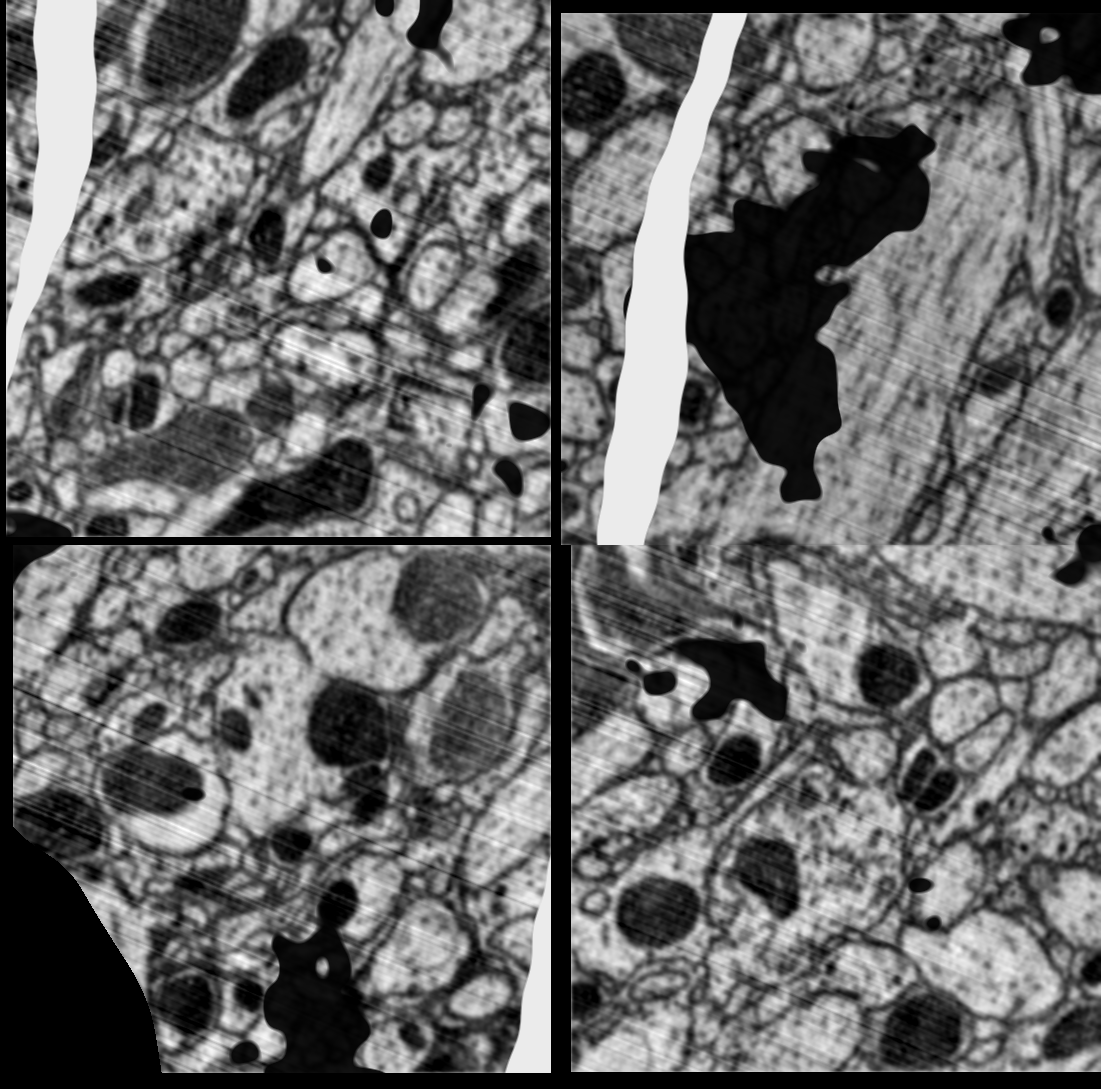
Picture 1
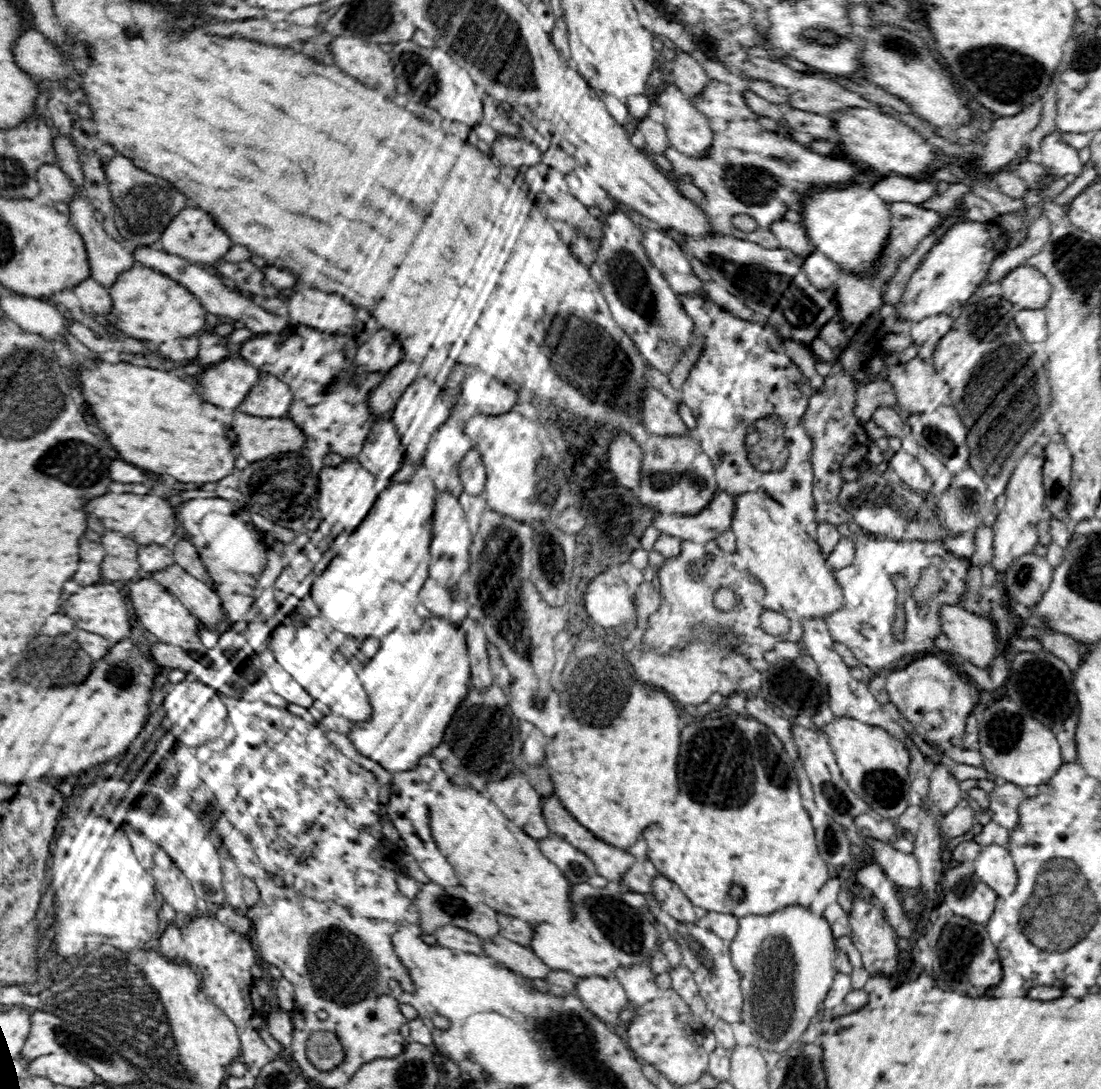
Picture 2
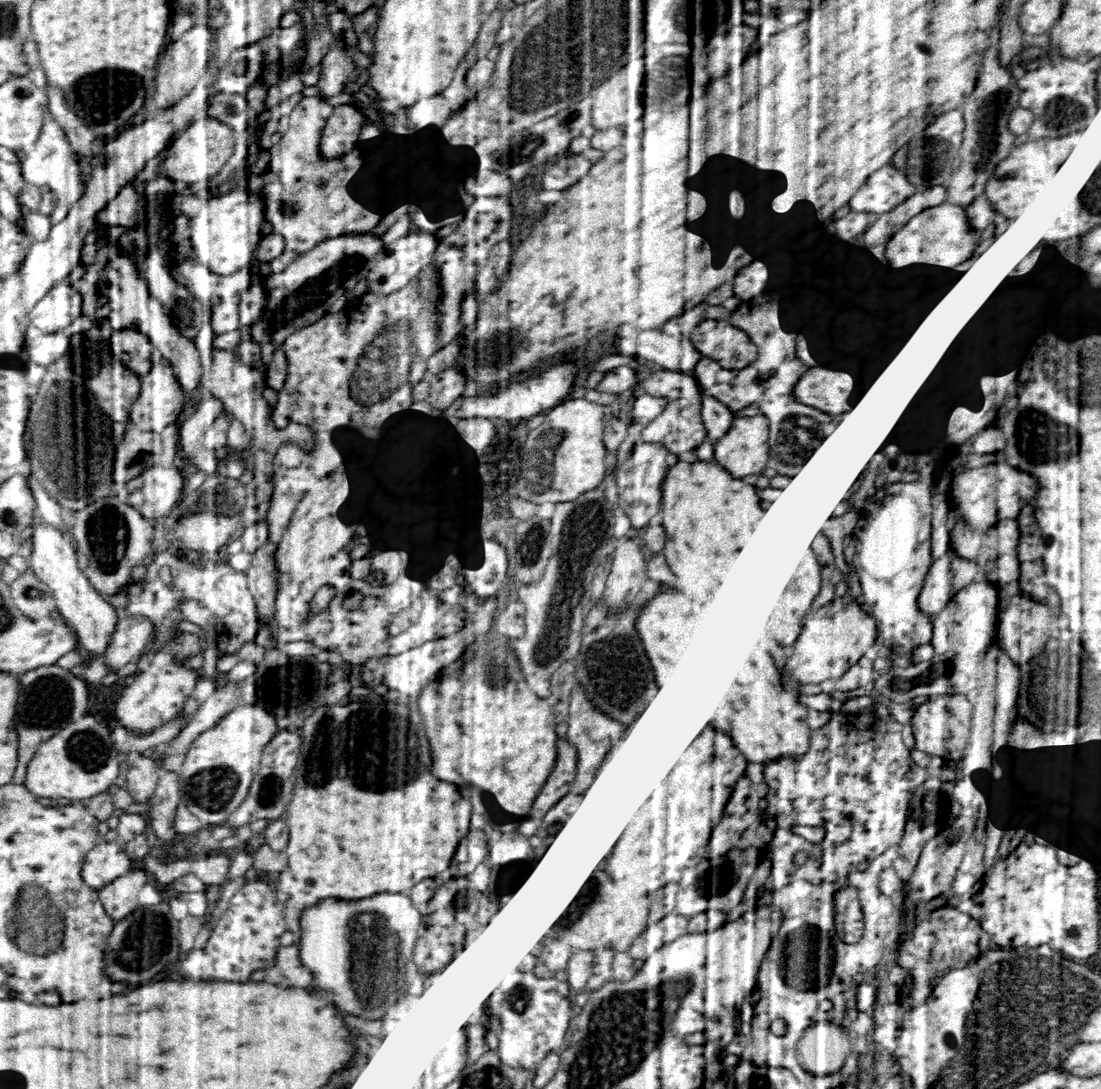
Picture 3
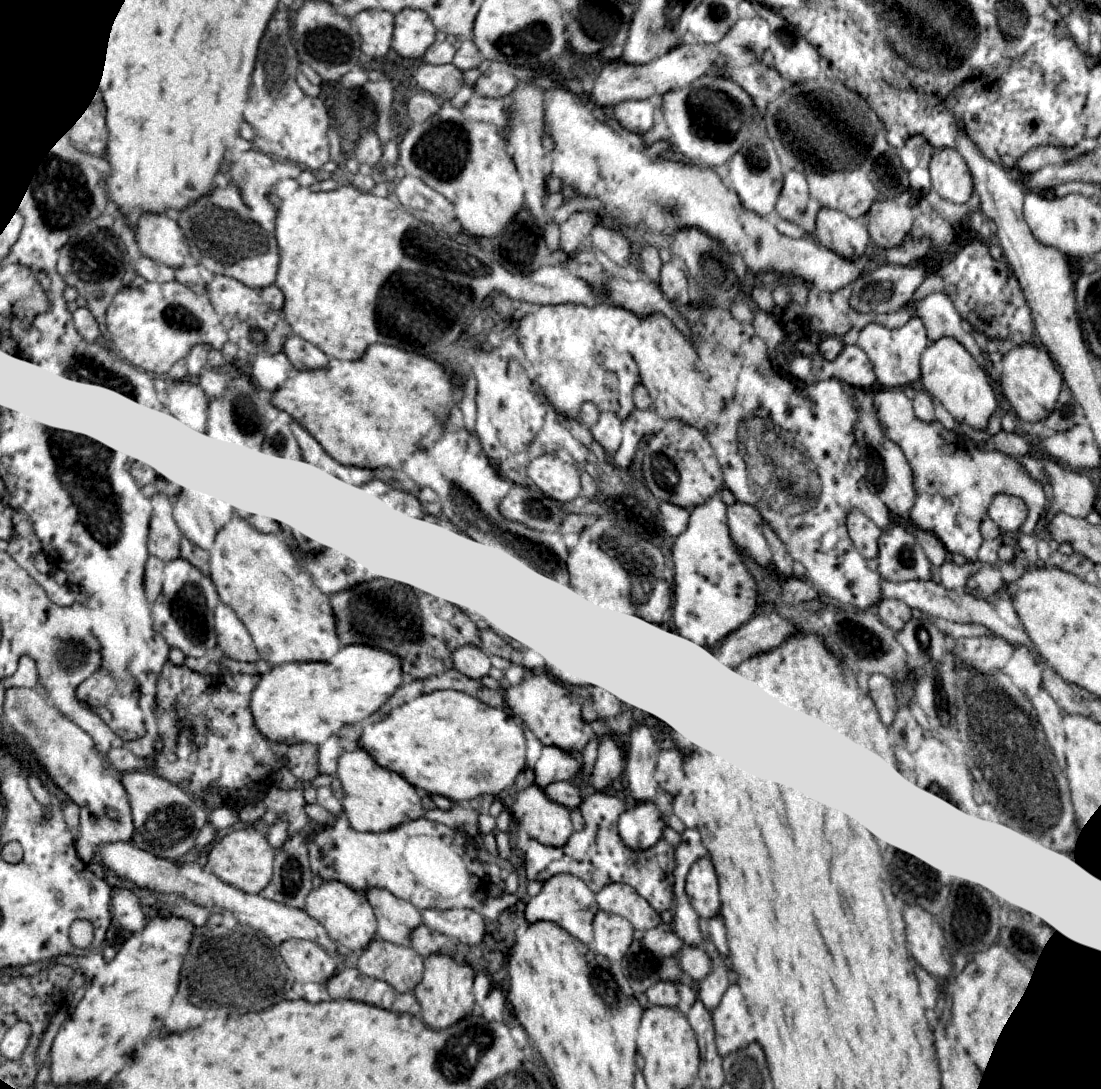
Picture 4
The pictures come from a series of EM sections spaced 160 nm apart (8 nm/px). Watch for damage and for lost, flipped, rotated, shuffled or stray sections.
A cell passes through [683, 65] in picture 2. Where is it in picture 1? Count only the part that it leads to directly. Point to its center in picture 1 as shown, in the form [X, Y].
[455, 120]

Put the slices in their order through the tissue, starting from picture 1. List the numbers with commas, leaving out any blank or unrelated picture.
1, 2, 3, 4

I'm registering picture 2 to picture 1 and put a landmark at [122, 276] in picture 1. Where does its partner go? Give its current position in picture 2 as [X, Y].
[829, 469]

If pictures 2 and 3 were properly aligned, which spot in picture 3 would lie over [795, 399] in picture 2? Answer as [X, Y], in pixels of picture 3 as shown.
[277, 416]

